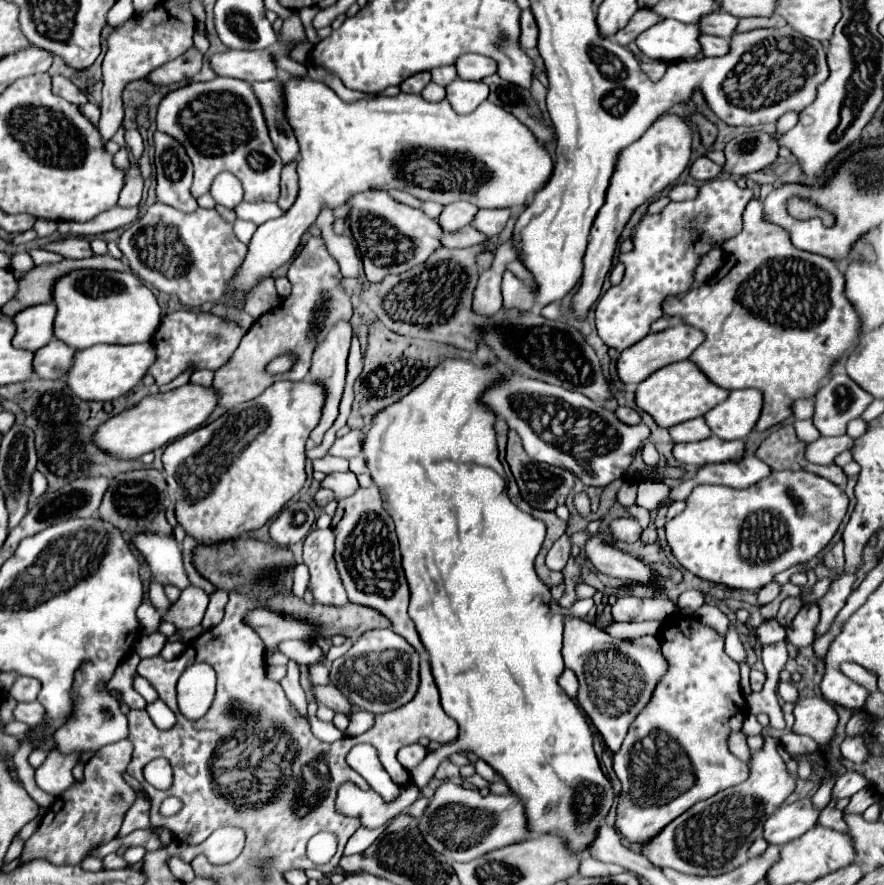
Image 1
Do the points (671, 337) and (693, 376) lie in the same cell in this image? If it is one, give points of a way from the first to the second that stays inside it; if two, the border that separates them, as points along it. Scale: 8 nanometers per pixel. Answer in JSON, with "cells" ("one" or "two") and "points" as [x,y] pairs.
{"cells":"two","points":[[635,387],[640,382],[646,380],[650,374],[656,372],[656,370],[660,370],[660,368],[669,366],[674,362],[690,359]]}

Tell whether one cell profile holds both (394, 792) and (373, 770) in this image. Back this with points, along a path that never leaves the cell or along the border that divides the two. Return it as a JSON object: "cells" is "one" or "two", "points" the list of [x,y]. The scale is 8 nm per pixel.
{"cells":"one","points":[[382,782]]}

